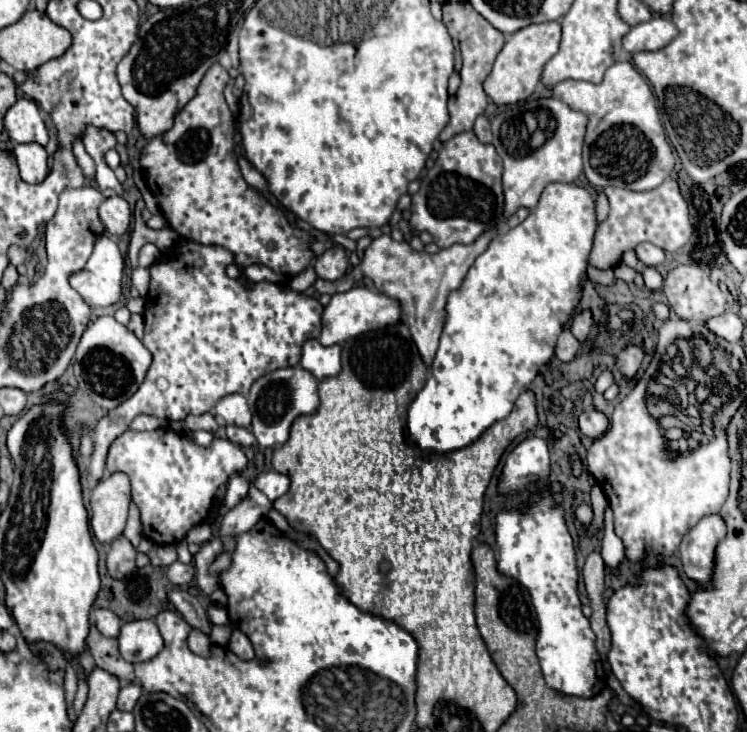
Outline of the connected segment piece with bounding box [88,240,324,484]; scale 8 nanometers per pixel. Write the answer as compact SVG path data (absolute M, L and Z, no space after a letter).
M178 240L168 252L162 252L160 262L150 266L150 290L144 310L144 346L152 352L154 360L148 368L138 392L110 410L94 428L94 450L88 466L92 484L98 484L104 476L104 464L110 444L128 430L130 422L138 414L152 414L166 420L184 420L192 414L206 414L226 394L240 392L248 396L250 386L268 372L278 368L294 368L300 362L302 344L320 334L322 306L316 298L304 298L298 292L284 290L272 282L256 282L252 288L244 288L244 278L228 278L226 266L234 262L232 254L220 246L202 246L192 240Z

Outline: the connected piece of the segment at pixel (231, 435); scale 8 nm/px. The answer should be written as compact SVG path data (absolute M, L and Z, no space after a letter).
M226 426L226 434L228 440L240 446L254 446L254 434L248 428L240 428L240 426Z

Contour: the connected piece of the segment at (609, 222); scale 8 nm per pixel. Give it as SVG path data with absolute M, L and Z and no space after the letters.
M666 178L658 188L648 192L634 192L618 186L606 186L604 192L610 202L610 214L596 230L588 266L598 270L616 268L622 262L622 254L626 250L634 250L642 242L650 242L666 252L678 252L694 234L688 202L674 178Z

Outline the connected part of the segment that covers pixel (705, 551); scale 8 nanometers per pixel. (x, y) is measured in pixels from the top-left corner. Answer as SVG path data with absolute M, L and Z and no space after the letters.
M720 514L704 516L690 528L680 542L680 560L688 578L698 584L708 584L714 566L714 548L726 536L726 522Z

